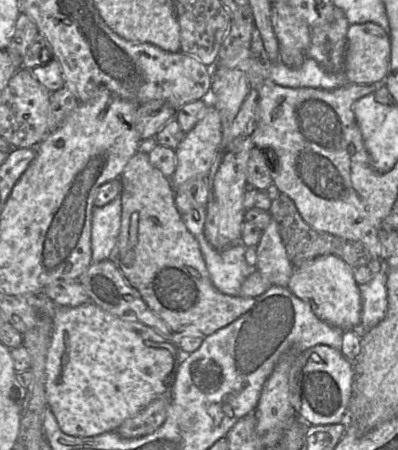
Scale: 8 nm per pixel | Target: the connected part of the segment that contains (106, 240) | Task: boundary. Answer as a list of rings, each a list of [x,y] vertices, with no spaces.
[[[120,196],[101,207],[94,206],[91,218],[92,263],[98,263],[108,258],[116,262],[121,213]]]

